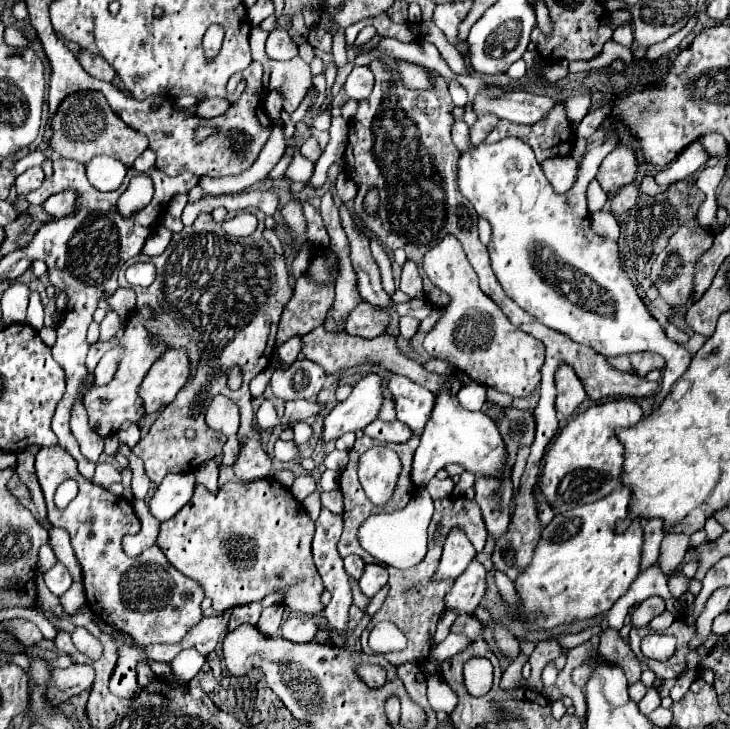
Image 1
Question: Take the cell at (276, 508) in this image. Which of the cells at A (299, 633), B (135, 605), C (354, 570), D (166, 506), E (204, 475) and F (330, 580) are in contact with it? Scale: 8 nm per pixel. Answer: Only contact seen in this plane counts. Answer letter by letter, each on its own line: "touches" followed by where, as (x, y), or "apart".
A: touches (308, 615)
B: touches (180, 571)
C: apart
D: touches (183, 506)
E: touches (207, 488)
F: touches (313, 558)

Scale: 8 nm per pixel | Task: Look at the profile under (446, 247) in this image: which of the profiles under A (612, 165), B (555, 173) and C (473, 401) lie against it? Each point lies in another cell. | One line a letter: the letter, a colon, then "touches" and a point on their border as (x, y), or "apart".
A: apart
B: apart
C: touches (478, 383)

